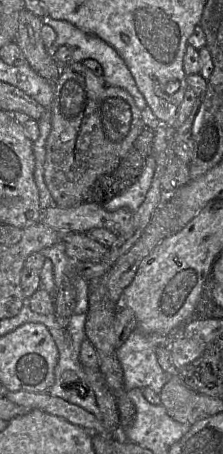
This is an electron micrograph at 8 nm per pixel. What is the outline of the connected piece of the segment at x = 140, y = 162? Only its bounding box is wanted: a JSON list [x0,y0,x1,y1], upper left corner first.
[83,127,154,205]

